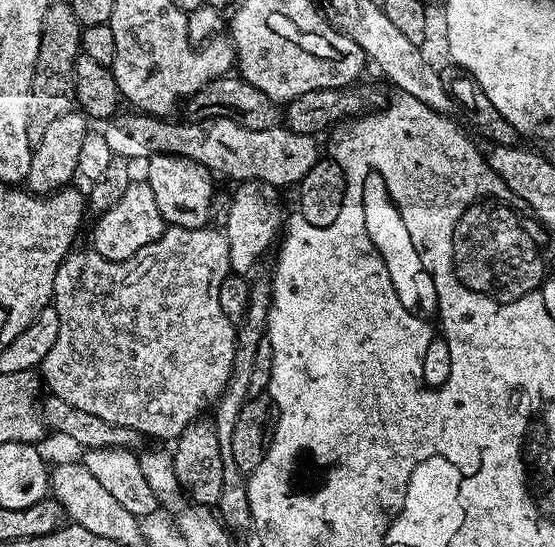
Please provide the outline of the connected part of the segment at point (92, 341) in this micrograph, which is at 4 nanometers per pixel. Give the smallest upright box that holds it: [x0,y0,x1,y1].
[42,226,238,438]

